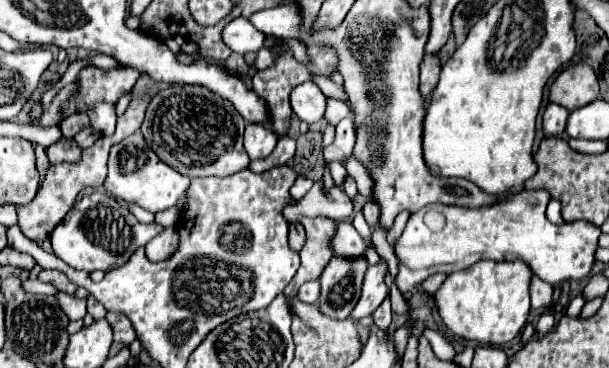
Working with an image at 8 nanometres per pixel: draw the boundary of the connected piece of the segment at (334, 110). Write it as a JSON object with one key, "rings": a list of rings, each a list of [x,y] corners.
{"rings":[[[328,99],[328,113],[326,113],[326,121],[330,123],[330,125],[338,125],[338,121],[340,119],[344,119],[344,117],[348,117],[348,105],[344,103],[344,101],[338,101],[338,99]]]}

